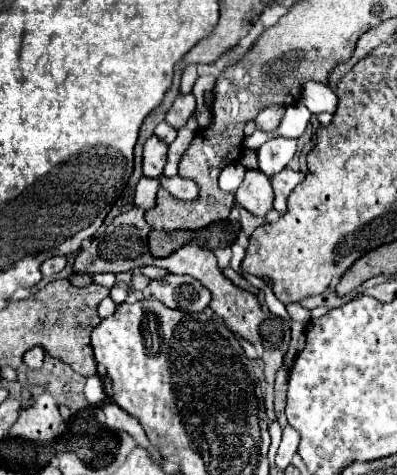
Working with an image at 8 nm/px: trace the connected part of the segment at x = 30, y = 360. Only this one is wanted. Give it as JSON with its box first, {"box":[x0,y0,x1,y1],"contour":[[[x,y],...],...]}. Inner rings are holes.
{"box":[23,347,45,369],"contour":[[[33,347],[33,349],[29,349],[29,351],[23,355],[23,361],[25,361],[27,367],[39,369],[39,367],[43,365],[43,357],[45,357],[43,347]]]}

